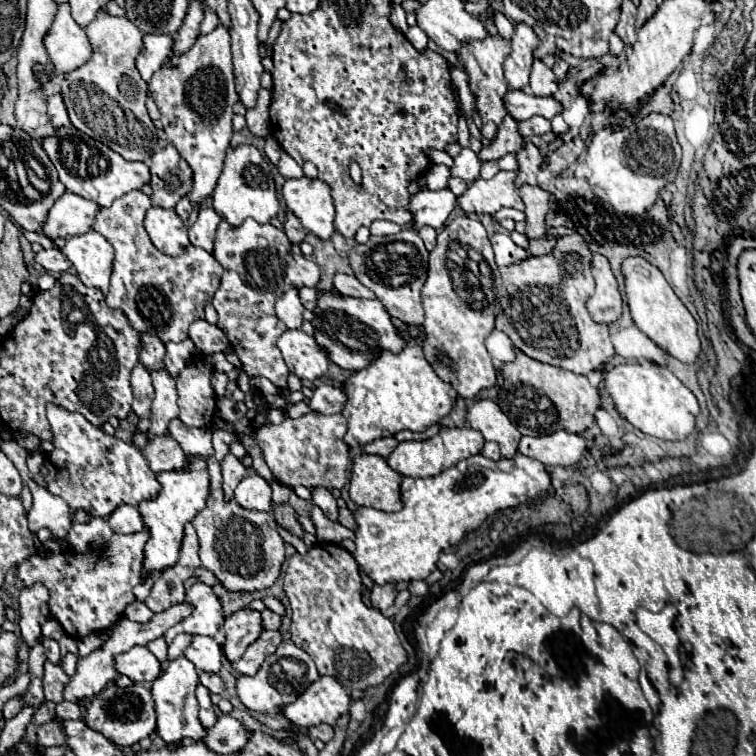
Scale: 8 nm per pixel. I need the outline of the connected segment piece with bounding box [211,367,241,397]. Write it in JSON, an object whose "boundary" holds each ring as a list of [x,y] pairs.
{"boundary":[[[233,367],[233,369],[231,369],[231,371],[227,371],[227,373],[213,373],[211,383],[213,383],[215,393],[217,393],[219,397],[223,397],[227,383],[229,383],[229,381],[235,381],[239,373],[241,373],[241,369],[239,369],[239,367]]]}

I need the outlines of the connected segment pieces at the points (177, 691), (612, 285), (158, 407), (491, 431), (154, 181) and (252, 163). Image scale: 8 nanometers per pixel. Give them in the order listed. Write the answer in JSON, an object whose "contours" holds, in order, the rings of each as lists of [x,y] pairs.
{"contours":[[[[183,655],[169,663],[163,677],[157,677],[153,681],[151,691],[153,691],[153,697],[155,697],[155,709],[157,709],[157,731],[159,731],[159,735],[163,737],[165,743],[179,743],[185,737],[199,741],[207,735],[207,729],[199,721],[199,705],[197,705],[197,699],[195,699],[197,685],[199,685],[197,669]]],[[[599,253],[593,255],[593,277],[597,281],[597,287],[593,297],[587,301],[587,309],[595,321],[613,323],[621,317],[623,299],[607,257]]],[[[161,369],[159,373],[151,373],[153,387],[155,387],[155,399],[151,407],[151,427],[147,431],[147,437],[163,437],[167,433],[167,425],[171,419],[179,415],[177,407],[177,389],[175,379]]],[[[489,399],[475,401],[467,411],[467,421],[469,427],[483,433],[485,441],[495,441],[501,447],[501,455],[505,459],[517,455],[521,433],[509,421],[509,417],[499,409],[497,403]]],[[[173,145],[159,149],[151,157],[151,187],[153,205],[173,209],[179,199],[191,193],[191,169]]],[[[239,145],[227,151],[223,173],[213,191],[213,207],[231,225],[241,225],[247,217],[259,223],[269,223],[269,219],[273,219],[279,213],[271,165],[253,145]]]]}

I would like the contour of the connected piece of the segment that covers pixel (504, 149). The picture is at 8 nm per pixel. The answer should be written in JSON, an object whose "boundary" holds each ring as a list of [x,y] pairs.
{"boundary":[[[507,115],[507,117],[503,119],[503,123],[499,125],[499,133],[497,133],[497,137],[491,141],[491,145],[481,149],[481,153],[479,153],[481,161],[501,159],[501,157],[505,157],[507,153],[519,151],[519,149],[523,147],[523,141],[525,141],[525,139],[519,135],[517,125],[519,125],[519,123],[517,123],[511,115]]]}

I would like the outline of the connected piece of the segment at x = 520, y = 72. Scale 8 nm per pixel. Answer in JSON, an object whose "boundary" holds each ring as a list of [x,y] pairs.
{"boundary":[[[517,23],[511,41],[511,55],[503,63],[509,89],[525,89],[529,85],[529,73],[535,59],[533,51],[537,47],[539,37],[535,35],[535,31],[525,23]]]}

